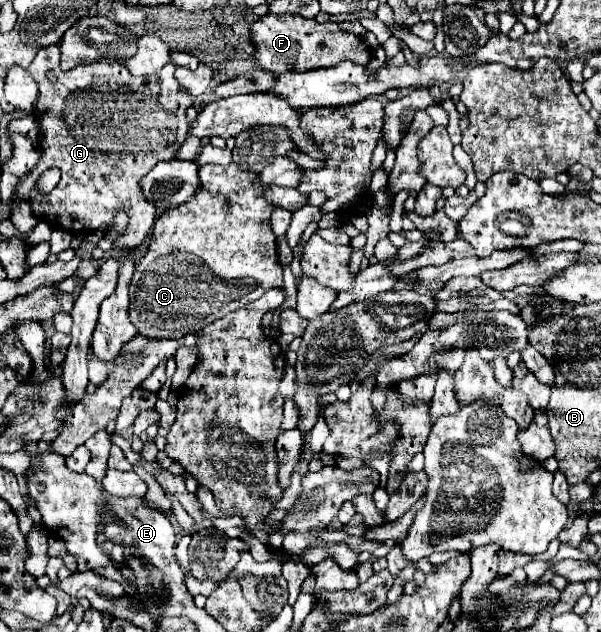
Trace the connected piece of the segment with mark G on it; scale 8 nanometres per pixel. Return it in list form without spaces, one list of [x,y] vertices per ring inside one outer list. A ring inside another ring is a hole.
[[[58,47],[40,49],[28,67],[40,89],[36,113],[42,121],[40,147],[44,157],[24,183],[20,183],[20,193],[26,187],[32,195],[30,201],[36,217],[72,233],[96,231],[102,225],[110,229],[114,213],[124,209],[130,215],[130,223],[116,247],[136,247],[146,239],[156,219],[156,207],[142,197],[140,179],[156,163],[174,159],[180,149],[176,143],[184,143],[186,139],[182,135],[188,131],[186,107],[194,99],[186,91],[180,91],[172,63],[148,77],[134,77],[122,63],[110,59],[80,65],[72,71],[58,67]],[[46,69],[56,69],[56,83],[46,79]],[[50,167],[58,167],[62,179],[52,193],[40,193],[36,179]]]

